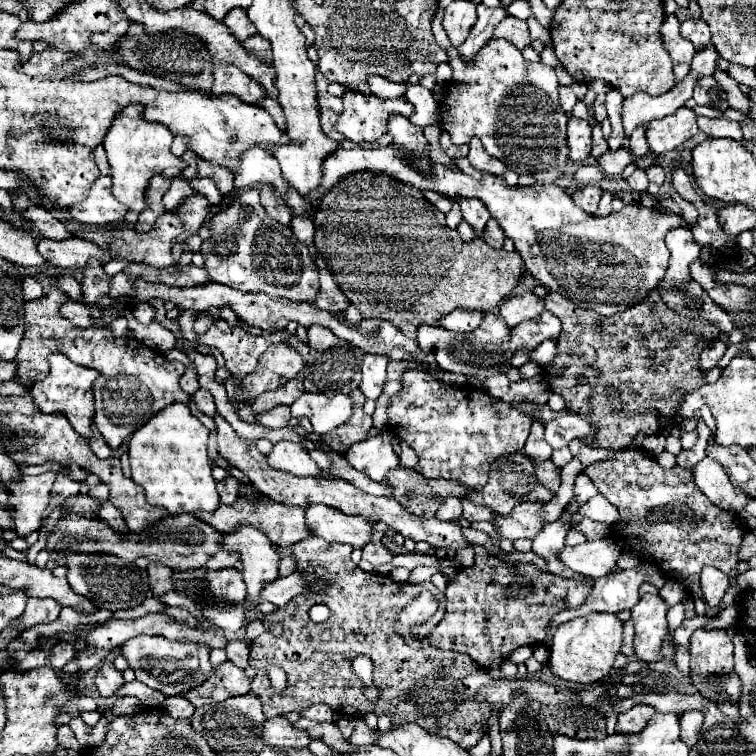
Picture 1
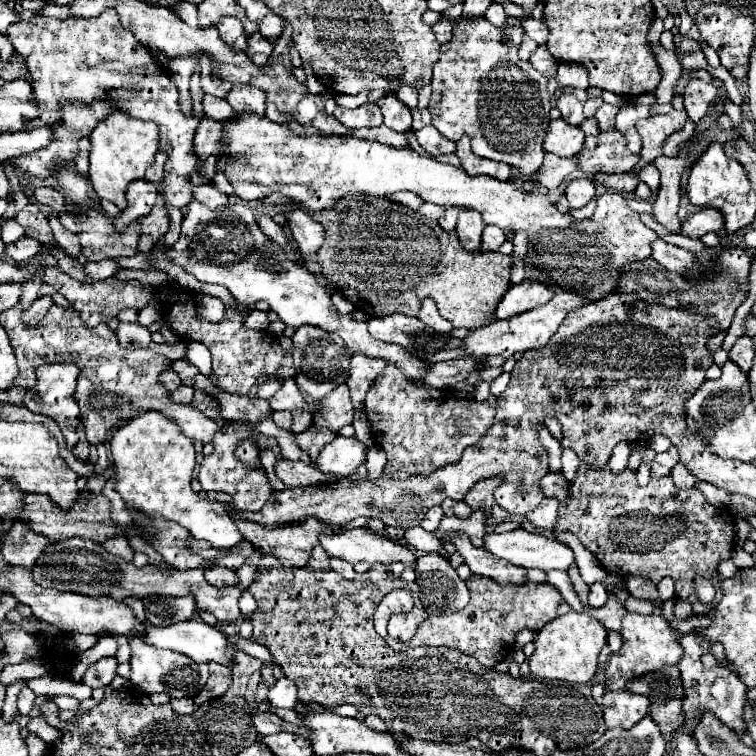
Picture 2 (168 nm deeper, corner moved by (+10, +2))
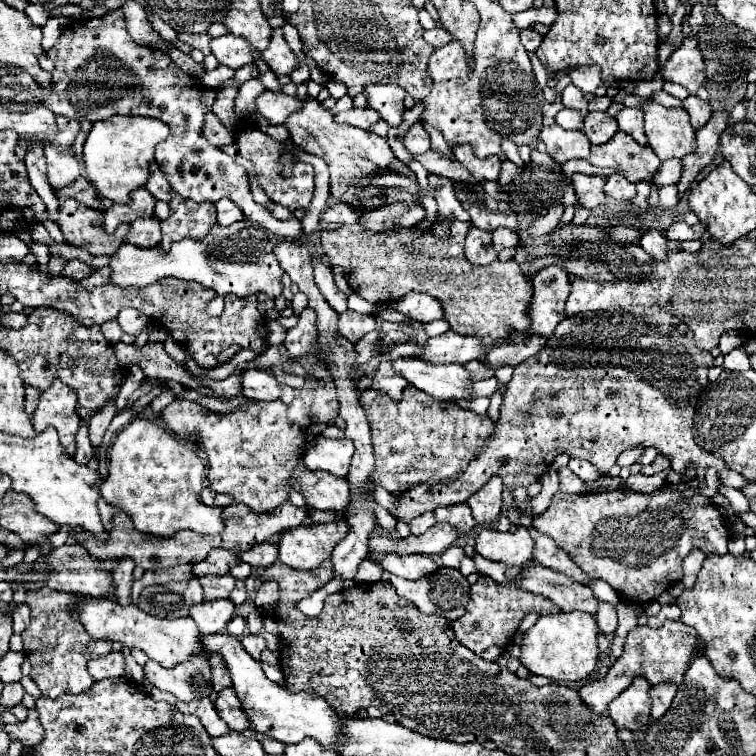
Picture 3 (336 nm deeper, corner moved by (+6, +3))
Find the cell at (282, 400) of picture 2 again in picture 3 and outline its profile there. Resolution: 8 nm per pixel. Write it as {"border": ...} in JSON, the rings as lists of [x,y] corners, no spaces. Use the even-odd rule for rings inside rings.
{"border":[[[247,369],[241,381],[241,393],[253,401],[273,401],[281,395],[281,385],[271,371]]]}

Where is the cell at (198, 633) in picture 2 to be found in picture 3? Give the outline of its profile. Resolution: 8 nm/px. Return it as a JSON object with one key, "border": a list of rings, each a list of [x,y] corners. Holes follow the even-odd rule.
{"border":[[[203,635],[203,647],[207,653],[221,653],[235,687],[235,695],[241,701],[241,709],[249,719],[249,729],[255,733],[263,733],[281,743],[299,743],[305,737],[317,739],[327,749],[337,749],[337,735],[341,735],[341,723],[337,721],[337,713],[331,705],[317,693],[291,693],[277,683],[269,681],[259,665],[243,645],[231,635]]]}

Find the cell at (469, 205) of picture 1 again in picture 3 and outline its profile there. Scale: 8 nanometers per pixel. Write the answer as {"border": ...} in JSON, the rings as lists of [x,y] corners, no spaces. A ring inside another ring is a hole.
{"border":[[[471,227],[465,239],[465,257],[473,265],[491,265],[497,259],[497,251],[491,245],[491,233]]]}

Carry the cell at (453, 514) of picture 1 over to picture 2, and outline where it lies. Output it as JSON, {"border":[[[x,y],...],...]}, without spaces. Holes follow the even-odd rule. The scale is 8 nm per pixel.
{"border":[[[433,506],[433,508],[425,514],[421,526],[423,526],[427,532],[433,532],[433,530],[437,530],[441,518],[443,518],[443,510],[441,510],[441,506]]]}

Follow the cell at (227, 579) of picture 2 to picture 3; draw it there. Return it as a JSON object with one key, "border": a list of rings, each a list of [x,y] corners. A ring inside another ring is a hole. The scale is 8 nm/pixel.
{"border":[[[221,575],[221,577],[201,577],[203,589],[205,589],[205,597],[203,601],[213,601],[219,597],[229,597],[229,593],[235,587],[235,579],[231,575]]]}

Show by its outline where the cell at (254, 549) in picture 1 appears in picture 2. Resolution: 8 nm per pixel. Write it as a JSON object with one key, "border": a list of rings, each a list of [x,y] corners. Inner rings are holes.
{"border":[[[147,410],[125,422],[111,438],[111,460],[117,466],[117,486],[127,506],[143,510],[151,518],[165,518],[185,526],[197,540],[207,540],[217,552],[229,554],[243,542],[243,534],[227,516],[225,506],[203,500],[191,488],[195,446],[179,426],[155,410]]]}

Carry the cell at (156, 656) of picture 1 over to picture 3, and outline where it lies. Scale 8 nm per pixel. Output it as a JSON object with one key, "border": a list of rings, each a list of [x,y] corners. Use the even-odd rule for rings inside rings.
{"border":[[[191,657],[187,663],[179,663],[171,669],[165,669],[149,659],[143,671],[153,687],[173,693],[179,701],[209,697],[213,689],[209,661],[203,661],[201,657]]]}

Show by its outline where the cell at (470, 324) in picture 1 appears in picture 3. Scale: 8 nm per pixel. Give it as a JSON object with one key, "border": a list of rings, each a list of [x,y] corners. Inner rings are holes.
{"border":[[[419,291],[407,293],[405,297],[401,297],[399,301],[395,301],[389,307],[399,313],[405,313],[405,317],[419,321],[419,323],[429,323],[429,321],[445,317],[441,301],[437,301],[429,293],[419,293]]]}

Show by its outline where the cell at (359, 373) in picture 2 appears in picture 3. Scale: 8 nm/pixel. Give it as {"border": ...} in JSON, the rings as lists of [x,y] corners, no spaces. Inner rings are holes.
{"border":[[[389,361],[381,363],[375,377],[365,377],[357,383],[357,393],[361,395],[363,391],[367,389],[377,389],[377,391],[383,391],[387,393],[393,401],[401,401],[401,395],[403,395],[403,389],[409,387],[409,381],[405,381],[405,377],[401,377],[401,373],[397,373],[393,369],[393,365]]]}

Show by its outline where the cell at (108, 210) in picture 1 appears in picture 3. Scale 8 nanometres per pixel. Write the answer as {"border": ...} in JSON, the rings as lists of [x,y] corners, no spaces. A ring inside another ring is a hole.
{"border":[[[45,145],[43,155],[47,161],[47,181],[51,187],[67,187],[81,175],[81,163],[69,149],[59,145]]]}

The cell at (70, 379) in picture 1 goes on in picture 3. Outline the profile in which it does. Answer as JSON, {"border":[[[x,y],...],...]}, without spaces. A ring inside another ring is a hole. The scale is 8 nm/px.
{"border":[[[53,381],[53,385],[41,393],[39,405],[33,413],[35,431],[41,433],[47,427],[55,427],[65,453],[71,457],[75,453],[75,433],[79,429],[79,417],[75,413],[77,397],[63,381]]]}

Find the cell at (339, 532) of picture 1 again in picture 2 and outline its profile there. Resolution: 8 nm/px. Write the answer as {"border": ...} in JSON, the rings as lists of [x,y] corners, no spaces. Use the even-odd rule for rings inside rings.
{"border":[[[335,528],[333,534],[321,534],[319,544],[327,550],[331,556],[345,558],[347,562],[355,564],[359,560],[363,562],[381,562],[391,564],[395,560],[411,566],[421,552],[411,552],[409,548],[393,542],[383,532],[373,532],[369,528]]]}

